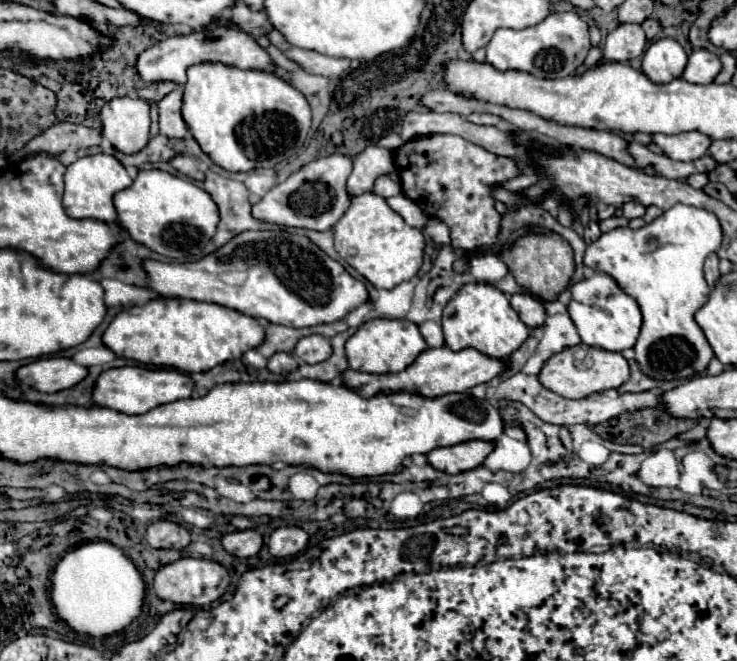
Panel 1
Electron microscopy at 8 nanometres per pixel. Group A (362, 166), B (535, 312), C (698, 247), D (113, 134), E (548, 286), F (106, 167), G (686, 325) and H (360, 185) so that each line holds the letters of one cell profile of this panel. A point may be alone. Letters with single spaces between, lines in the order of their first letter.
A H
B
C G
D
E
F

